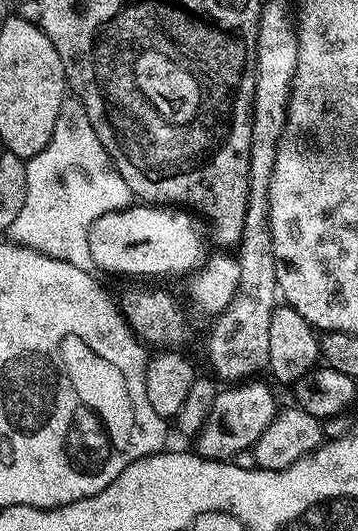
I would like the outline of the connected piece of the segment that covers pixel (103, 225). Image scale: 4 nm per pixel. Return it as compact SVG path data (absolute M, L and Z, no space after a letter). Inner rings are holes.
M133 205L123 211L98 217L98 221L94 221L88 230L88 257L91 266L101 267L112 275L174 275L190 268L202 257L200 235L196 232L195 225L182 215L185 214L160 205Z

